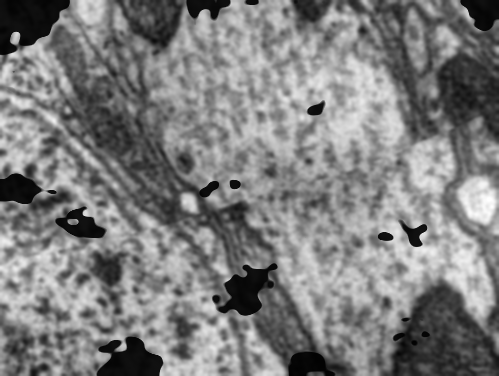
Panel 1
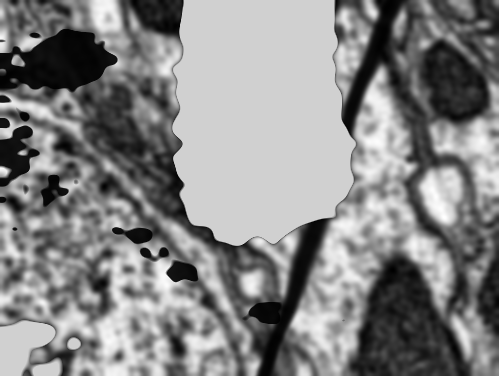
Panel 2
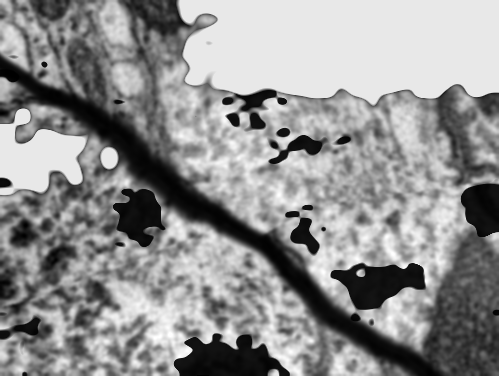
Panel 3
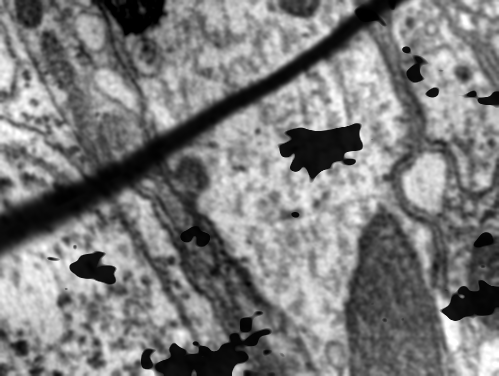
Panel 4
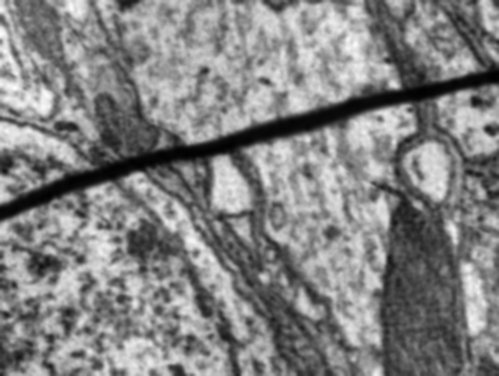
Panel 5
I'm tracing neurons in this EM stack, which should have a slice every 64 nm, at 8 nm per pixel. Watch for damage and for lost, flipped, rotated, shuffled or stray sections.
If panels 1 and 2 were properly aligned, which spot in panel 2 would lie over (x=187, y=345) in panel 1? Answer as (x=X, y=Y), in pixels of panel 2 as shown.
(x=185, y=362)

